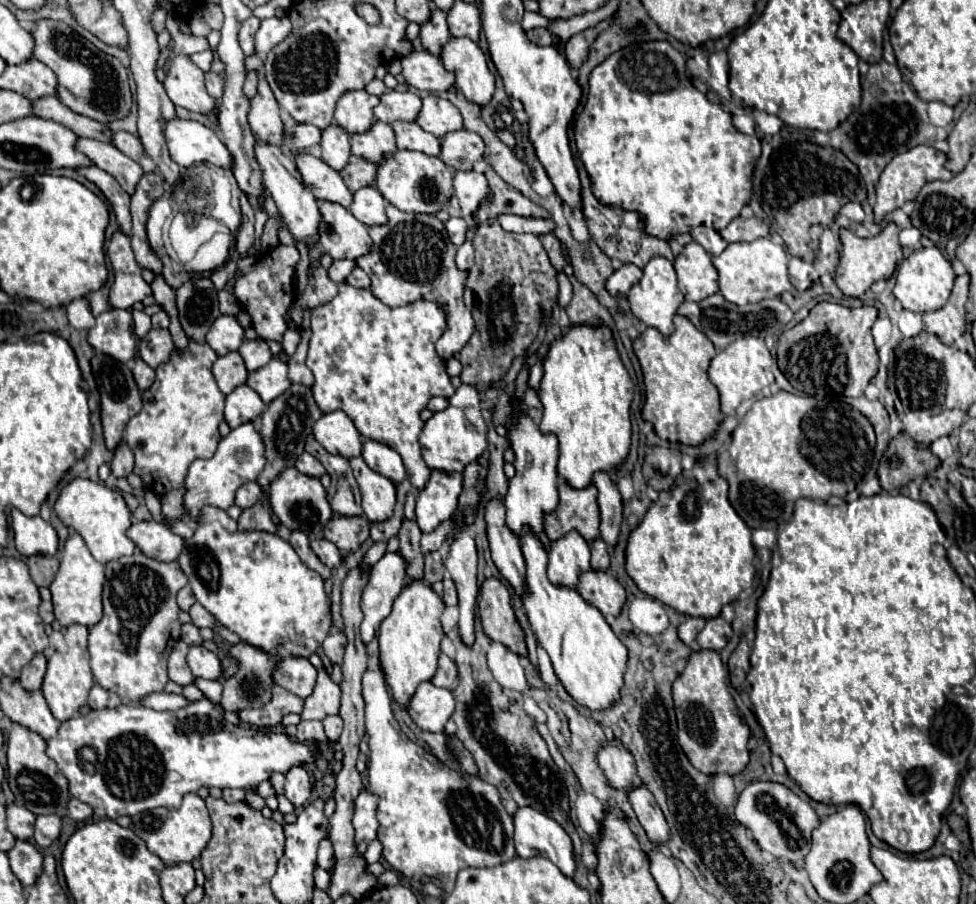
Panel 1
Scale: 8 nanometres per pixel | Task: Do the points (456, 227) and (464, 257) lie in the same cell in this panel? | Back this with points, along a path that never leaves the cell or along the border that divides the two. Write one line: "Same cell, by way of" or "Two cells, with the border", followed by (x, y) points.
Two cells, with the border (457, 248), (459, 246), (462, 246), (466, 242), (466, 235), (468, 229), (472, 226)

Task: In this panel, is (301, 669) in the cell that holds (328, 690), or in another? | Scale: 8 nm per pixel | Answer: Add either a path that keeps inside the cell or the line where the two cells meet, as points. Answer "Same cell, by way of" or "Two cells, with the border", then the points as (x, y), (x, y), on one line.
Two cells, with the border (304, 699), (313, 693), (313, 690), (315, 689), (315, 684), (317, 683), (318, 671)

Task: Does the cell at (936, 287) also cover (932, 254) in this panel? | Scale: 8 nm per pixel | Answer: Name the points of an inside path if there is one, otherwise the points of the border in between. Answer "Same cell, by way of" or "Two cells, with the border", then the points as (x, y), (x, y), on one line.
Same cell, by way of (930, 277)

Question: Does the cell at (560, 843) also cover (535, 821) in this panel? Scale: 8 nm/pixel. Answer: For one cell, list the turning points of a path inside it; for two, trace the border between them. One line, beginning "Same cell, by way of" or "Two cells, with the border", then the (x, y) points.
Same cell, by way of (555, 834)

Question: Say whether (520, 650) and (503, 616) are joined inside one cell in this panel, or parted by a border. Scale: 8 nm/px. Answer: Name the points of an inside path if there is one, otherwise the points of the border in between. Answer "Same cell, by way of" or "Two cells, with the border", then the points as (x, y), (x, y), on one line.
Same cell, by way of (506, 635)

